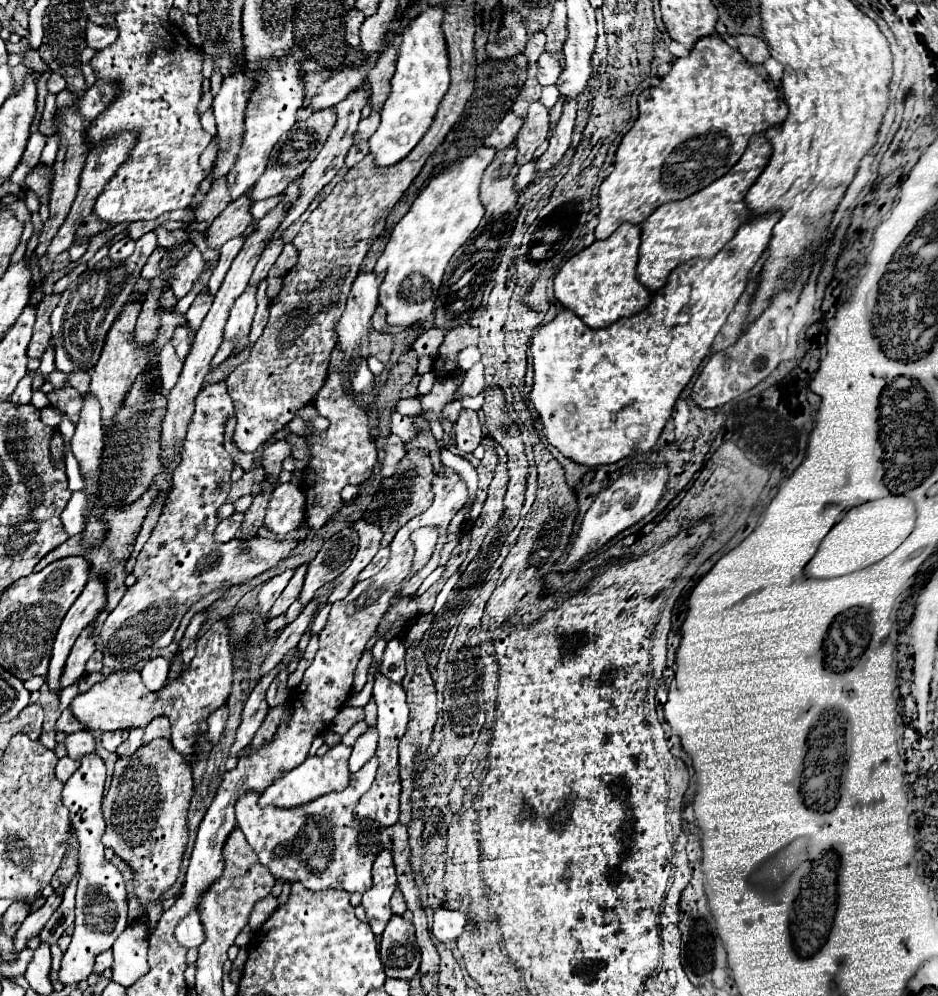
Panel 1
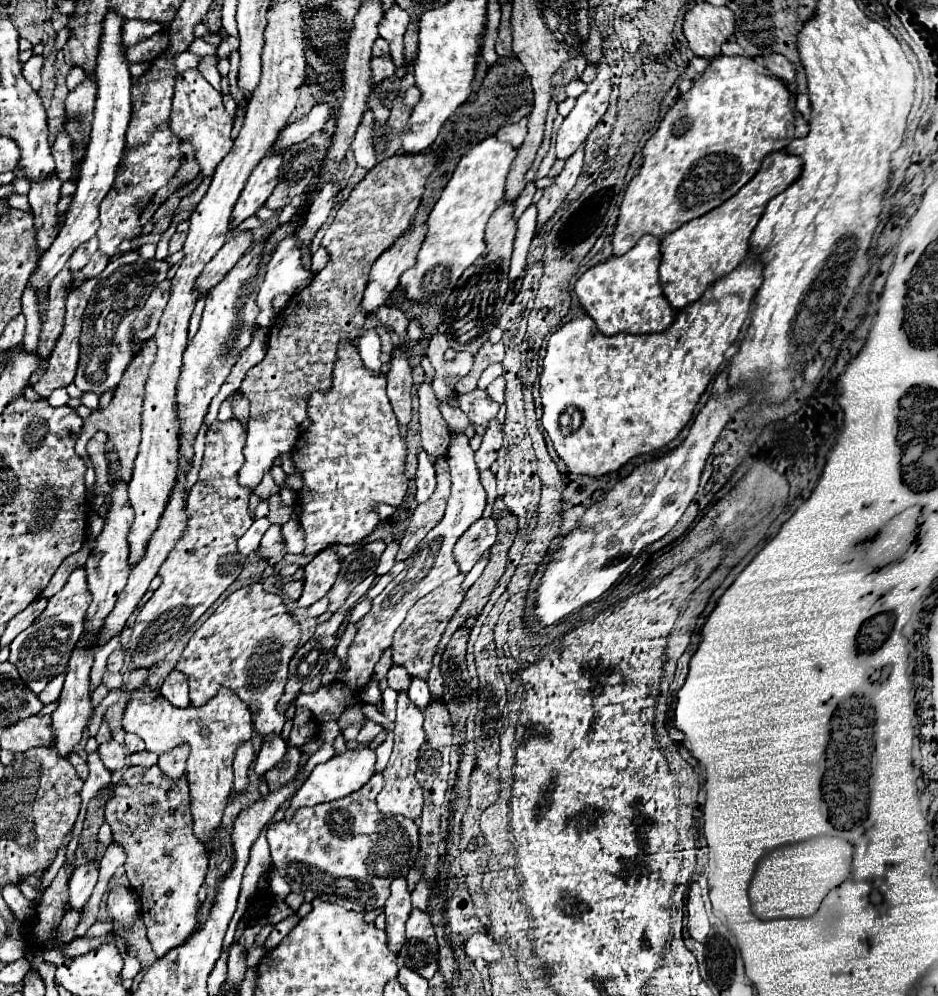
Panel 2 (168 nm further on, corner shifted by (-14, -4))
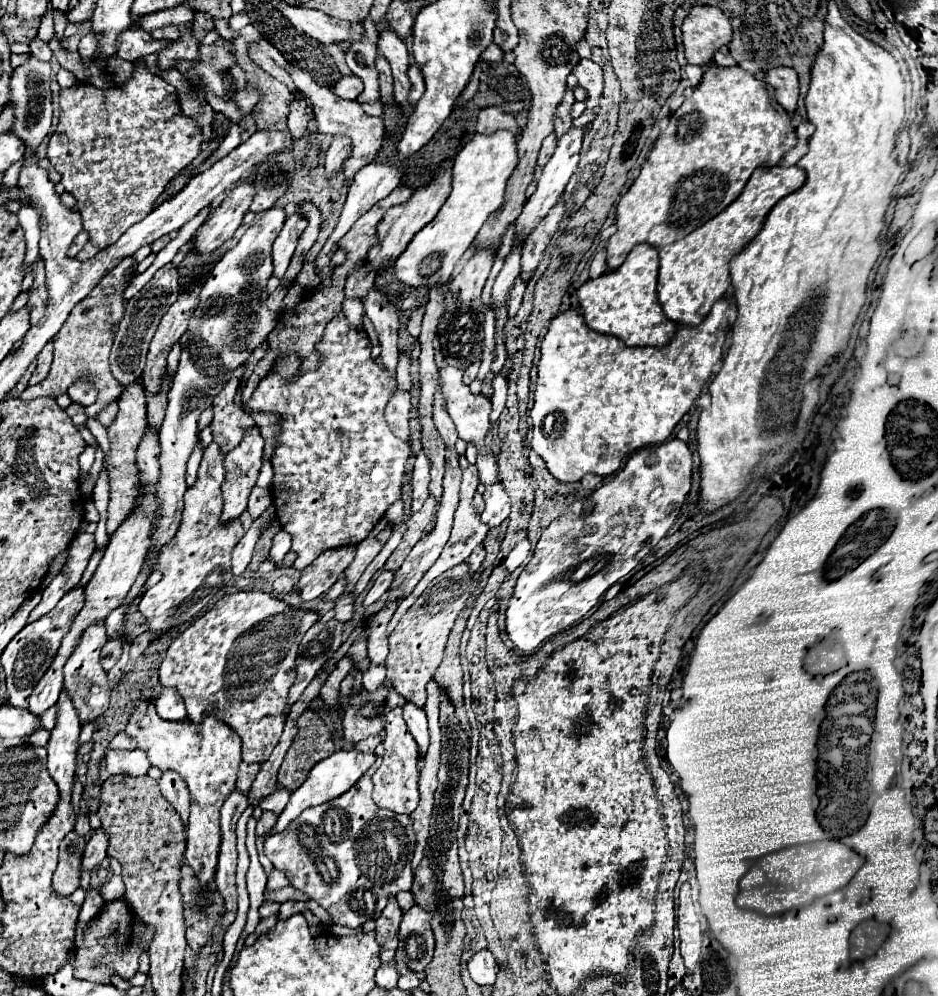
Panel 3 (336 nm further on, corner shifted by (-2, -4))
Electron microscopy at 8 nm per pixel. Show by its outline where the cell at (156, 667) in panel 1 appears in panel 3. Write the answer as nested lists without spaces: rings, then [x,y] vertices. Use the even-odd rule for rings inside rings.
[[[163,687],[159,697],[153,703],[155,703],[155,709],[157,709],[159,717],[163,717],[163,719],[169,719],[169,721],[183,721],[183,719],[187,719],[185,703],[179,697],[177,689]]]

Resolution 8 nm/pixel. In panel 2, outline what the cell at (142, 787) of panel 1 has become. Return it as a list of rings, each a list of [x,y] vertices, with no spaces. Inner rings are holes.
[[[157,765],[155,767],[127,767],[121,775],[121,779],[115,783],[115,791],[113,791],[113,797],[111,801],[107,803],[107,809],[105,809],[105,821],[111,825],[111,831],[113,831],[113,841],[117,845],[123,847],[127,859],[125,859],[125,873],[127,873],[127,879],[133,887],[133,891],[139,895],[141,899],[141,917],[145,921],[145,927],[147,927],[147,937],[153,945],[153,951],[155,955],[161,959],[165,957],[171,949],[183,945],[195,931],[197,931],[197,915],[199,915],[199,899],[197,899],[197,893],[205,881],[205,873],[207,873],[207,863],[209,863],[209,855],[207,851],[203,849],[203,843],[199,839],[195,839],[195,833],[193,833],[193,817],[191,817],[191,797],[189,797],[189,785],[187,785],[187,779],[179,779],[179,781],[171,781]]]

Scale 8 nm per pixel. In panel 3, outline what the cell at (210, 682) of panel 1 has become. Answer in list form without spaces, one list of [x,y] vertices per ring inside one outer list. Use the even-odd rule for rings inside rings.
[[[141,701],[125,727],[125,733],[137,739],[137,749],[147,753],[151,765],[177,771],[191,793],[191,813],[187,825],[187,851],[185,861],[195,871],[199,883],[207,883],[215,875],[217,853],[221,843],[219,809],[225,797],[233,791],[237,779],[237,765],[241,761],[241,737],[217,719],[215,713],[205,713],[201,723],[193,721],[167,721],[155,711],[153,701]]]

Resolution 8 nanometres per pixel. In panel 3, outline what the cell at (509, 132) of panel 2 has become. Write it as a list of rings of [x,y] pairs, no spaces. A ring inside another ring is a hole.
[[[487,107],[479,113],[479,121],[477,121],[477,133],[495,133],[499,129],[507,129],[511,131],[517,139],[521,135],[519,125],[515,121],[513,115],[497,109],[497,107]]]

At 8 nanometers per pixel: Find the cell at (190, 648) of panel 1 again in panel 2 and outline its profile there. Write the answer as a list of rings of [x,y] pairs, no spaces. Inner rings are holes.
[[[253,583],[247,587],[237,589],[231,593],[215,611],[213,615],[191,635],[187,647],[181,653],[181,659],[177,661],[175,669],[187,675],[189,681],[189,695],[191,705],[205,705],[211,697],[217,695],[219,687],[231,689],[251,711],[255,733],[269,741],[271,735],[281,735],[283,725],[287,721],[285,713],[279,713],[275,707],[283,695],[287,673],[289,673],[289,661],[293,659],[297,647],[301,645],[301,629],[299,621],[285,609],[283,597],[263,591],[261,583]]]

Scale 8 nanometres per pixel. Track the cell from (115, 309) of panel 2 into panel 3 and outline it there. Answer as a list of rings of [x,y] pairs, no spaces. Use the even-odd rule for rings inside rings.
[[[79,377],[79,381],[73,383],[71,389],[67,389],[67,395],[73,403],[81,403],[85,407],[97,401],[97,389],[95,385],[91,385],[91,377]]]

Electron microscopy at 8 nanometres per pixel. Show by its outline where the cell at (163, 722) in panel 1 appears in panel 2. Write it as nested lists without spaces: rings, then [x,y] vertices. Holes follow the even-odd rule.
[[[179,745],[173,751],[161,755],[159,769],[171,779],[179,779],[185,773],[185,761],[187,761],[187,745]]]

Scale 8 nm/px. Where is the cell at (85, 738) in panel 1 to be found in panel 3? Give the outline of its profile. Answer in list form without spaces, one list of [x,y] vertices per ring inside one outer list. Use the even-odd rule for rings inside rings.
[[[107,749],[105,753],[105,769],[115,775],[115,773],[125,773],[125,775],[145,775],[149,769],[149,761],[143,751],[133,749],[133,751],[115,751]]]

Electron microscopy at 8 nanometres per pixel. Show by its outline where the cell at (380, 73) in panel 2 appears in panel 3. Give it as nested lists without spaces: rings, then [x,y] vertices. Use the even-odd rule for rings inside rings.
[[[347,75],[347,77],[341,77],[333,89],[333,93],[341,99],[349,99],[349,101],[355,101],[357,95],[363,91],[363,79],[357,77],[357,75]]]

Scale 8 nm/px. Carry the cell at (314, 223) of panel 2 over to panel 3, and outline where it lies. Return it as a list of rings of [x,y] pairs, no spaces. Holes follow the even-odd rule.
[[[333,137],[331,147],[325,153],[325,175],[327,179],[331,179],[335,173],[339,173],[339,169],[343,169],[343,163],[349,159],[351,155],[351,139],[349,137]]]

